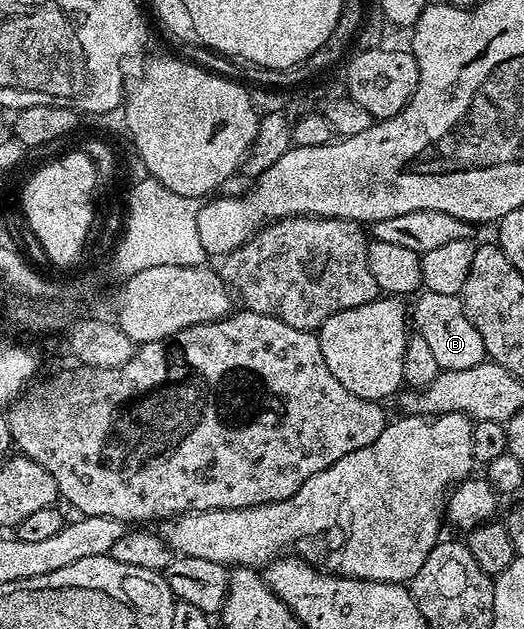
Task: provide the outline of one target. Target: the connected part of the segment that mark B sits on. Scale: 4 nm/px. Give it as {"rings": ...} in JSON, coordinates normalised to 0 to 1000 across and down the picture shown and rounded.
{"rings":[[[809,459],[792,477],[792,493],[788,486],[781,499],[790,529],[800,531],[803,541],[815,542],[840,590],[885,588],[926,574],[926,541],[918,541],[918,528],[903,521],[903,509],[895,509],[878,469],[847,471],[842,464]]]}

